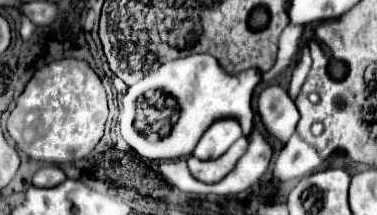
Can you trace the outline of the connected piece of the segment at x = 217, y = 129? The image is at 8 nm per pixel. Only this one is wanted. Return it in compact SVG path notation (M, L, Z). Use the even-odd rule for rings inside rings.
M219 119L215 121L197 143L193 155L197 159L217 159L221 157L237 139L241 137L241 127L235 119Z

